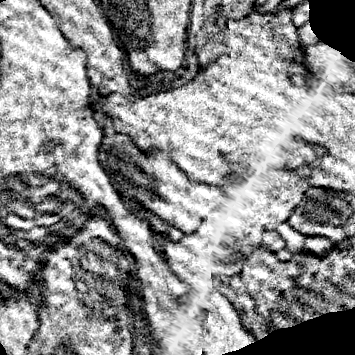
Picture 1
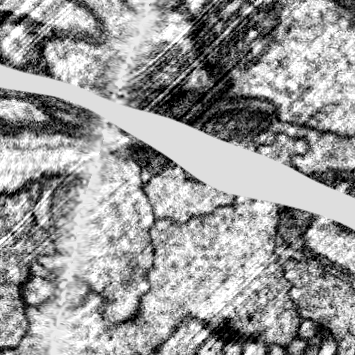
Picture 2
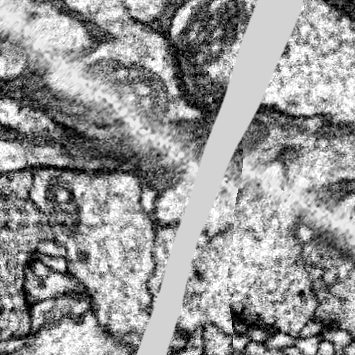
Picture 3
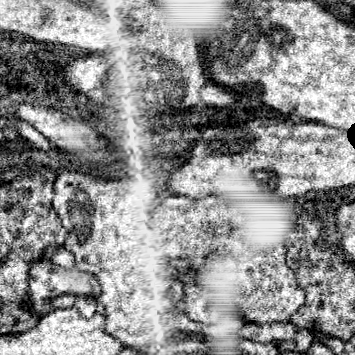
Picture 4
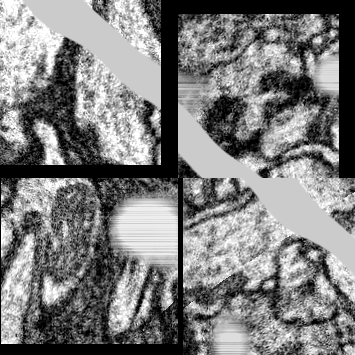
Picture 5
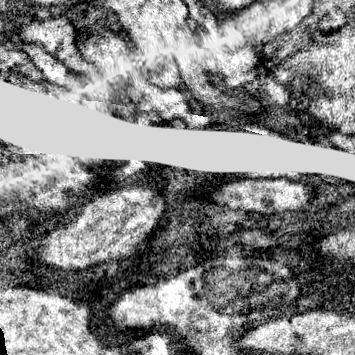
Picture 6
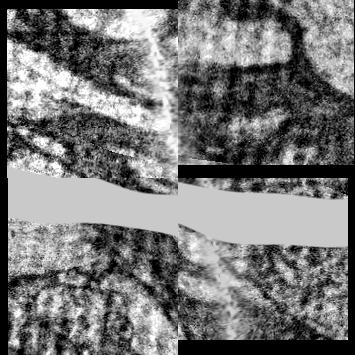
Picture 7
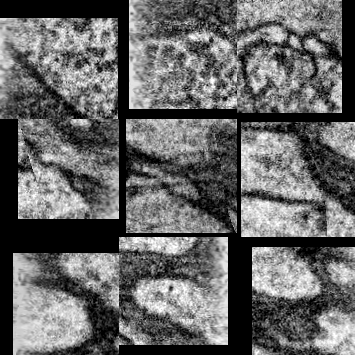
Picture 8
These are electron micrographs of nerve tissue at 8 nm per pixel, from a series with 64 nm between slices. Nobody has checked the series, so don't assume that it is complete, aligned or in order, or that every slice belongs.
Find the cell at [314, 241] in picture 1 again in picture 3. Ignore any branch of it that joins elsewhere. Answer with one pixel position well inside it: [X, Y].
[41, 283]

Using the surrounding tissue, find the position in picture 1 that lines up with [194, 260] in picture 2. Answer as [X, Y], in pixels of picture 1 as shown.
[236, 118]

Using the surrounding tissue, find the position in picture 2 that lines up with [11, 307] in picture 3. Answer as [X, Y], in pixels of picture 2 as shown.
[6, 316]

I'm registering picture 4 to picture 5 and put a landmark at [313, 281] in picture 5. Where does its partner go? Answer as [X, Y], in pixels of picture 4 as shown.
[57, 295]

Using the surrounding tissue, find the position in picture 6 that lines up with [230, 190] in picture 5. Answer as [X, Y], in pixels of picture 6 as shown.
[163, 77]

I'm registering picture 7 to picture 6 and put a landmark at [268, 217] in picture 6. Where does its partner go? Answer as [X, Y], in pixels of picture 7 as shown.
[109, 124]

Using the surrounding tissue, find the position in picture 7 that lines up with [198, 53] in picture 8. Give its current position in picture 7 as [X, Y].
[292, 155]

